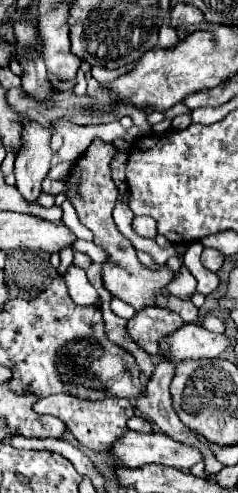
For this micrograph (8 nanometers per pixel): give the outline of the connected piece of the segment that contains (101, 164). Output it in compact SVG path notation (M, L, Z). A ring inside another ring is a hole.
M95 139L87 151L83 153L83 157L79 157L73 165L73 171L69 175L67 181L51 181L45 179L43 181L43 193L67 193L69 201L73 203L73 207L77 209L79 221L93 231L95 235L95 245L103 247L109 253L109 261L103 265L103 279L105 279L105 289L113 295L123 299L125 303L129 303L131 307L135 307L135 311L141 311L145 307L153 307L155 299L159 295L169 295L167 285L169 281L175 277L173 271L153 271L147 269L145 265L141 265L137 261L135 249L131 245L131 241L127 237L123 237L113 221L113 207L117 201L117 187L111 179L111 157L115 155L115 147L111 143L105 143L101 139Z

